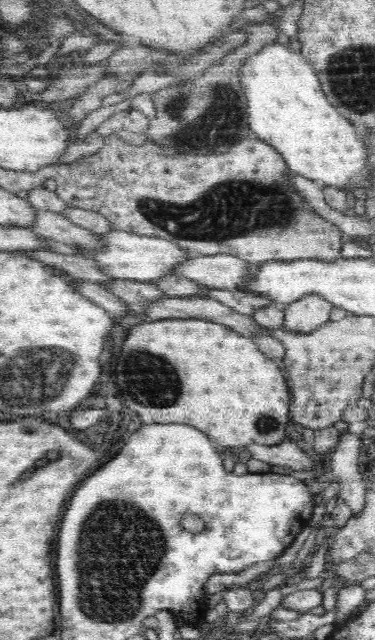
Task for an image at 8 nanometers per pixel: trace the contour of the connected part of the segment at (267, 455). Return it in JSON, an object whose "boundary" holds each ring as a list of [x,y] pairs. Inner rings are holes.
{"boundary":[[[286,439],[284,442],[262,447],[262,445],[247,445],[244,450],[251,453],[251,457],[265,461],[270,465],[290,467],[293,471],[308,471],[314,469],[314,459],[306,454],[294,441]]]}

